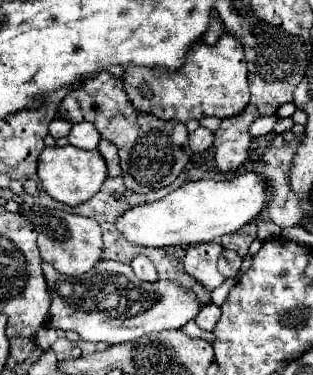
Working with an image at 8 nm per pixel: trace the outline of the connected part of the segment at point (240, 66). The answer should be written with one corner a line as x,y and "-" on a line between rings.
226,34
214,46
198,42
188,52
186,62
180,70
148,70
138,66
128,66
124,74
124,88
130,102
138,112
158,116
160,120
200,120
202,116
228,118
240,114
248,106
248,82
246,82
246,62
240,42

